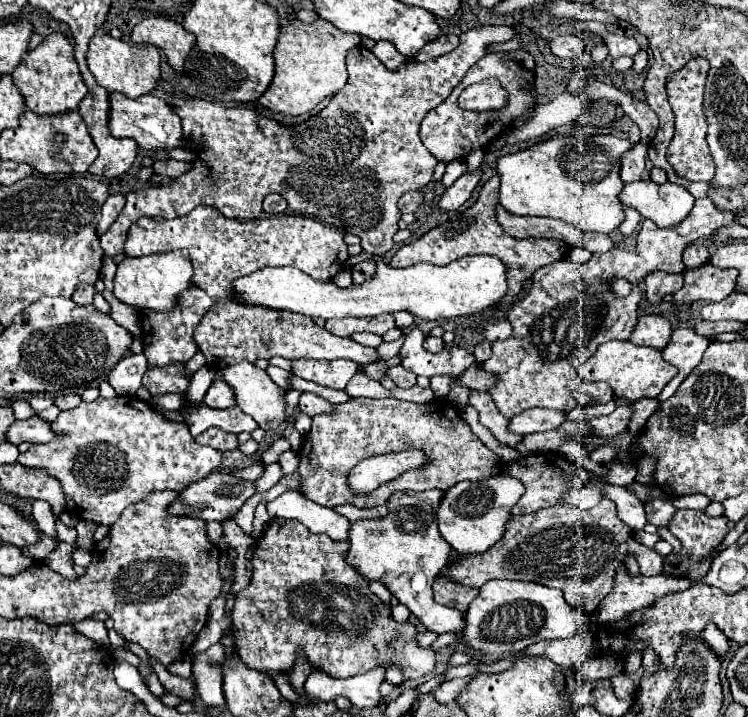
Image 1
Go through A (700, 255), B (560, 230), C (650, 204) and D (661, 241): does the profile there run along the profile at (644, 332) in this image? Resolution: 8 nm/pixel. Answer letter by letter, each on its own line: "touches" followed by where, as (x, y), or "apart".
A: apart
B: apart
C: apart
D: touches (633, 326)

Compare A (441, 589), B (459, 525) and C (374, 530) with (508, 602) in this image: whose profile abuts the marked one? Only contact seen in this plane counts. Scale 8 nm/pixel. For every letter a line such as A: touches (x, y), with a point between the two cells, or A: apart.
A: touches (473, 600)
B: apart
C: touches (465, 621)

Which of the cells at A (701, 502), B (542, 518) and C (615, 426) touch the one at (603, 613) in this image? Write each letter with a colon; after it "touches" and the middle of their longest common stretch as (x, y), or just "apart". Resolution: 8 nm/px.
A: apart
B: touches (611, 590)
C: apart

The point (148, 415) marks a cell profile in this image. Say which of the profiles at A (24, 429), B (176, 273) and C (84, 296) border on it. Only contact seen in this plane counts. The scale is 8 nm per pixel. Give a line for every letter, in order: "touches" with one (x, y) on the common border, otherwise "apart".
A: touches (53, 440)
B: apart
C: apart

